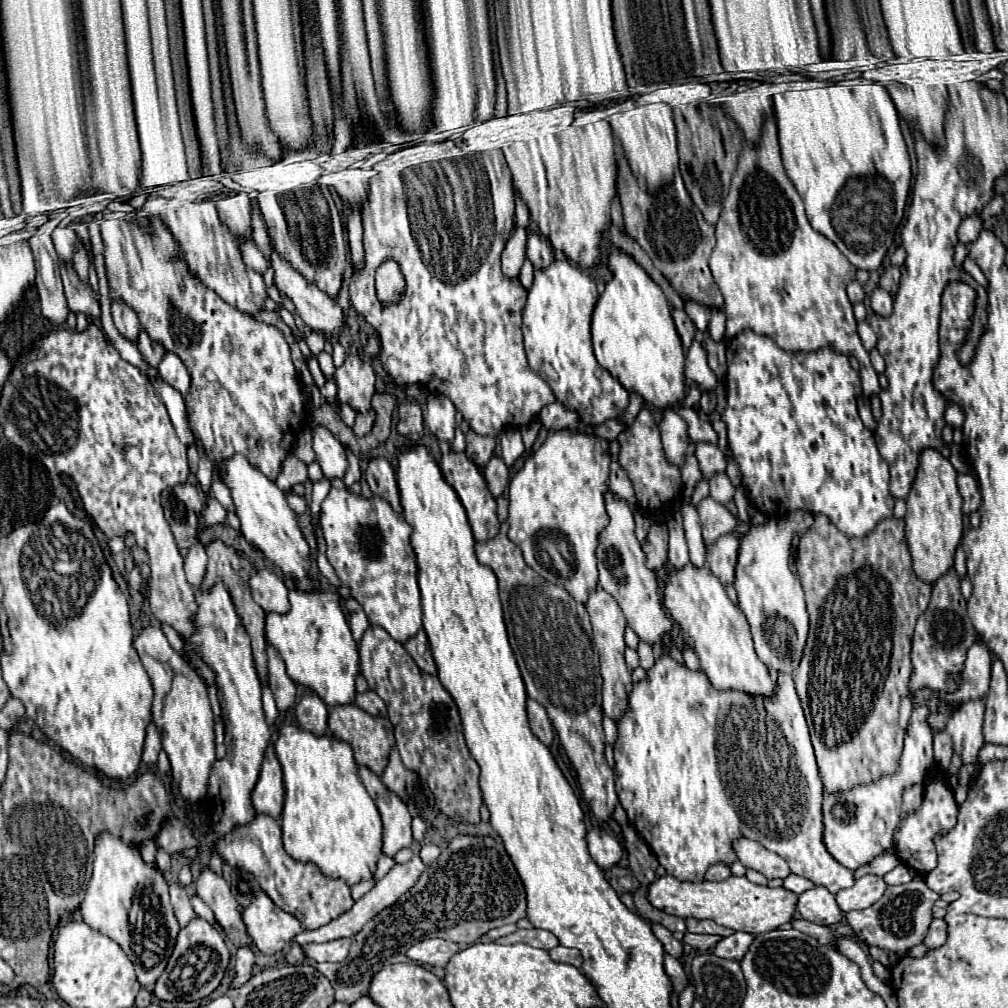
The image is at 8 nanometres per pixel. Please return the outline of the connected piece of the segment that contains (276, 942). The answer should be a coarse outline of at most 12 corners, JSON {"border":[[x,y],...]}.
{"border":[[265,892],[241,918],[263,954],[281,952],[299,932],[299,920]]}

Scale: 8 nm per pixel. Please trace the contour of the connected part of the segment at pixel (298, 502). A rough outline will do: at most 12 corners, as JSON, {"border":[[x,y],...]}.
{"border":[[291,491],[285,496],[290,508],[296,514],[308,510],[303,497]]}

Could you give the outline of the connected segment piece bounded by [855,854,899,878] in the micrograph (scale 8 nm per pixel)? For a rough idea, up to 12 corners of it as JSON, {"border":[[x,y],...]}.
{"border":[[895,854],[877,856],[867,868],[855,870],[855,878],[865,874],[885,876],[899,858]]}

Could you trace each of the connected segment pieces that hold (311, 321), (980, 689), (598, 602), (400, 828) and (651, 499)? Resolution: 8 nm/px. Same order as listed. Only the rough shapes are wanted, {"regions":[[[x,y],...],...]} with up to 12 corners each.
{"regions":[[[271,254],[275,284],[313,330],[337,338],[341,306]],[[983,642],[967,652],[959,692],[945,700],[959,706],[985,698],[993,658]],[[603,588],[587,612],[601,656],[603,714],[627,708],[625,616]],[[369,768],[359,776],[383,820],[385,856],[413,842],[411,814]],[[647,408],[619,434],[617,462],[639,508],[681,494]]]}

